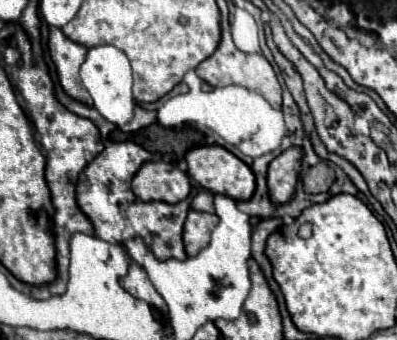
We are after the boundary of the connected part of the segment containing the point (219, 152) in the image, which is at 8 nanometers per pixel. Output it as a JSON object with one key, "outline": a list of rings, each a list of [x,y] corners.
{"outline":[[[198,146],[192,148],[186,154],[186,164],[188,164],[188,174],[206,190],[214,194],[226,194],[228,198],[234,200],[250,200],[254,190],[256,190],[256,178],[254,172],[232,152],[228,152],[222,146]]]}

